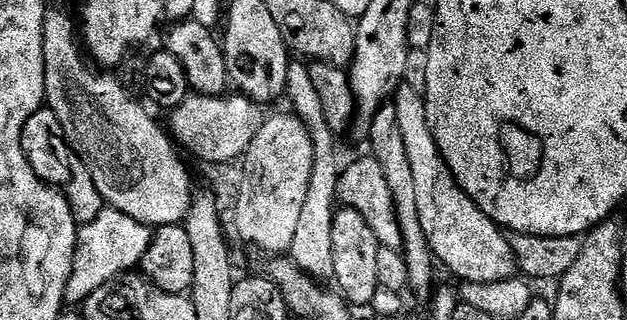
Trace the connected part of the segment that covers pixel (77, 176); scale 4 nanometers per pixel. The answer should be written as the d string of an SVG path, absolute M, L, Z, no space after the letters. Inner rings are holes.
M42 106L23 127L23 152L31 162L32 169L44 183L59 188L69 201L71 211L80 224L92 222L105 208L101 193L93 181L90 169L73 149L67 140L61 121L57 121L57 113L49 106Z

